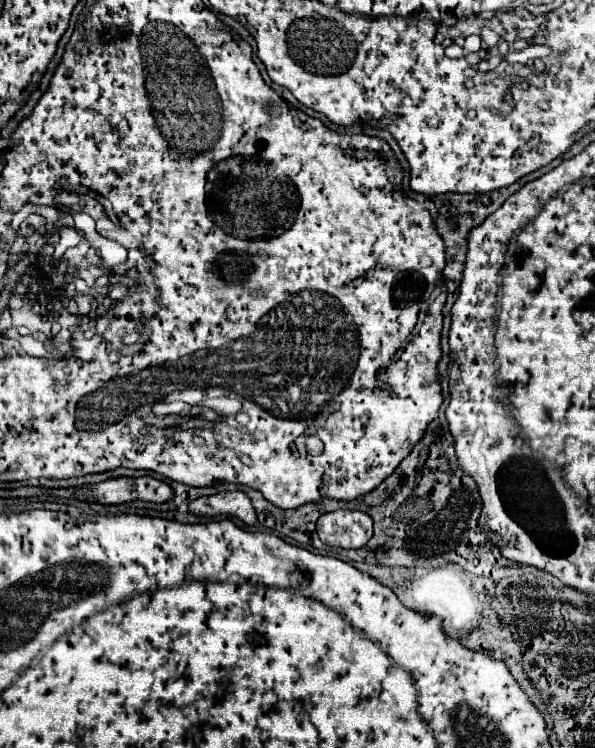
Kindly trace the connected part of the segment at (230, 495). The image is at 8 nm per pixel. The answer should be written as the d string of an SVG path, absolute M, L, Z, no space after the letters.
M220 492L216 496L198 498L198 500L190 502L190 512L200 514L200 516L232 514L248 526L252 526L256 522L256 512L252 508L250 498L244 492Z

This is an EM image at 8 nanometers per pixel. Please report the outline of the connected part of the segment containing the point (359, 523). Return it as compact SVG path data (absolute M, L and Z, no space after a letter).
M336 510L324 514L316 522L320 540L336 548L362 548L372 538L372 520L364 512Z

